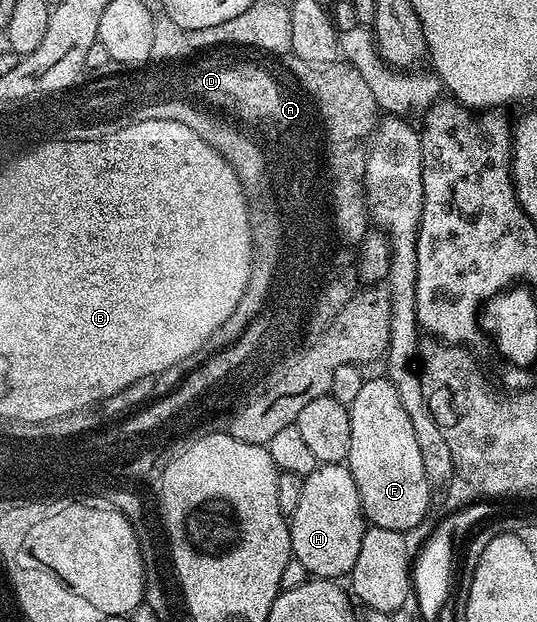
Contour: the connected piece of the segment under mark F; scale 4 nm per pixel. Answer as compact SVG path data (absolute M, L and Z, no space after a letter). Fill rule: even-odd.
M386 377L380 379L365 378L362 390L350 405L350 449L346 465L352 471L354 481L358 485L360 504L364 507L364 518L371 526L395 531L410 532L421 526L428 515L428 502L434 494L428 481L428 474L422 463L422 453L418 449L418 441L414 437L414 425L410 425L410 417L406 409L402 409L402 401L398 397L398 389Z

